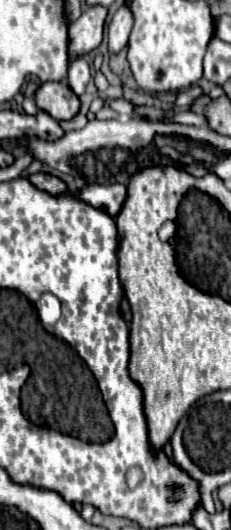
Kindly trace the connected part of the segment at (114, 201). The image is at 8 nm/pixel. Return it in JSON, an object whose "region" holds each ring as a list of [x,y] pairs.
{"region":[[[87,185],[85,189],[79,191],[79,197],[93,207],[109,209],[109,213],[115,217],[125,201],[125,187],[123,185],[111,185],[111,187]]]}

